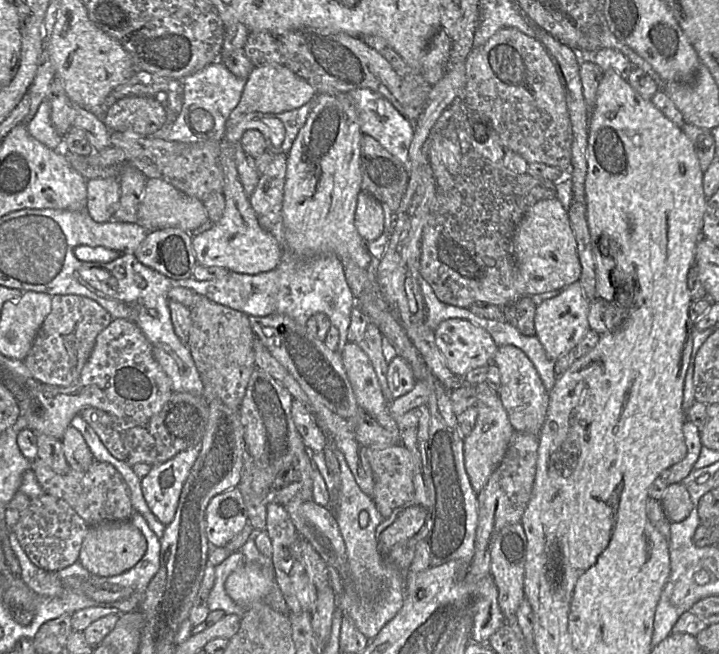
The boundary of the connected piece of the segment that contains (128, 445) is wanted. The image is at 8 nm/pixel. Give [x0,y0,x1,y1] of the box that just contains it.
[77,392,209,466]

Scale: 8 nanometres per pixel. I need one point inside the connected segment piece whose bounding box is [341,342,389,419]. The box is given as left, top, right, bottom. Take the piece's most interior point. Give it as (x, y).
(363, 380)

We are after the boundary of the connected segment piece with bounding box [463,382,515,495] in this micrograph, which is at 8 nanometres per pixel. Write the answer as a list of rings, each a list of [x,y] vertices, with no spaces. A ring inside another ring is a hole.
[[[485,382],[478,383],[474,389],[476,391],[474,407],[477,409],[477,418],[471,433],[463,440],[463,459],[471,487],[477,495],[502,461],[515,430],[497,391]]]

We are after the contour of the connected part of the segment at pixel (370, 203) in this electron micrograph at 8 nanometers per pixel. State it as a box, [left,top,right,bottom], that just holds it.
[355,191,384,243]

